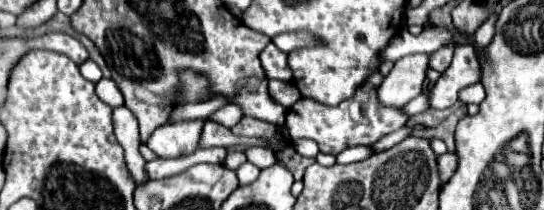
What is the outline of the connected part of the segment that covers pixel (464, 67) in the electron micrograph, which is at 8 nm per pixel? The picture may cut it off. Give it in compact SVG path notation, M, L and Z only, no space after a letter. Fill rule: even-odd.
M458 45L450 69L438 79L430 93L430 103L434 109L452 107L458 101L458 93L468 85L480 83L482 69L472 45Z

